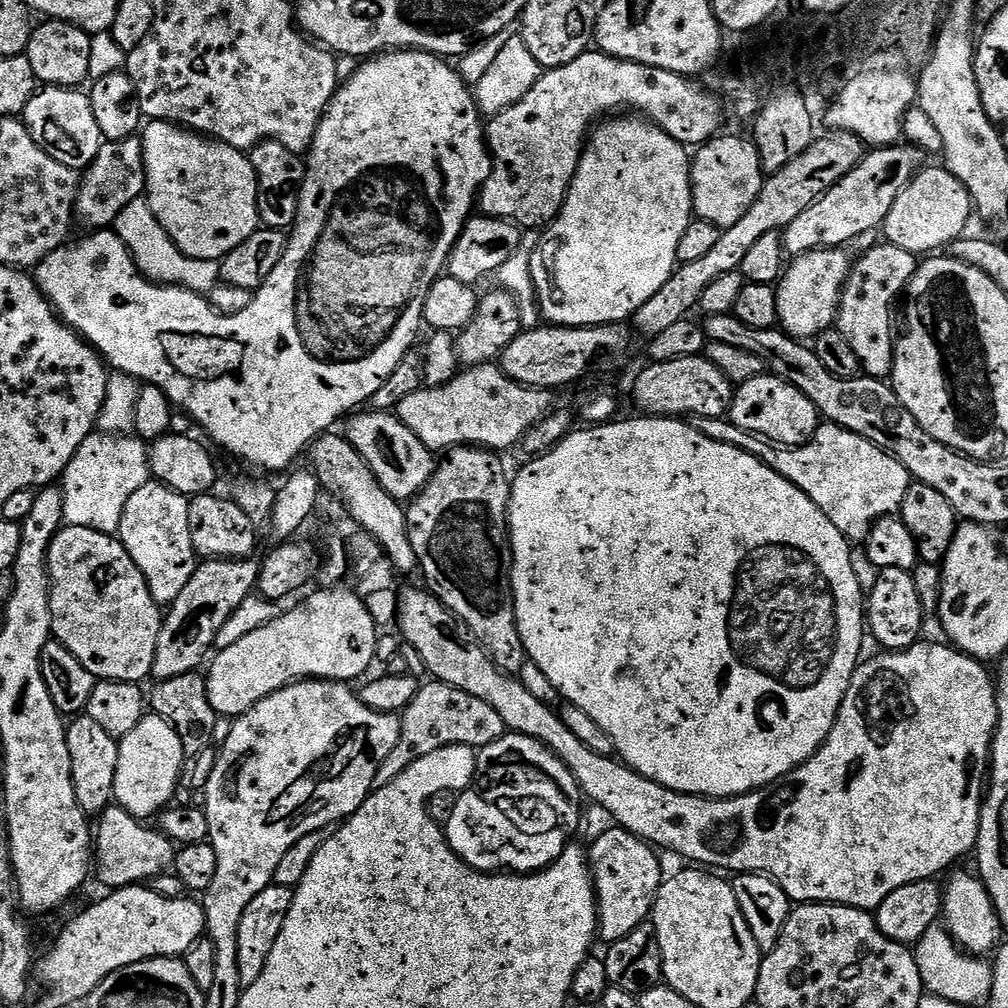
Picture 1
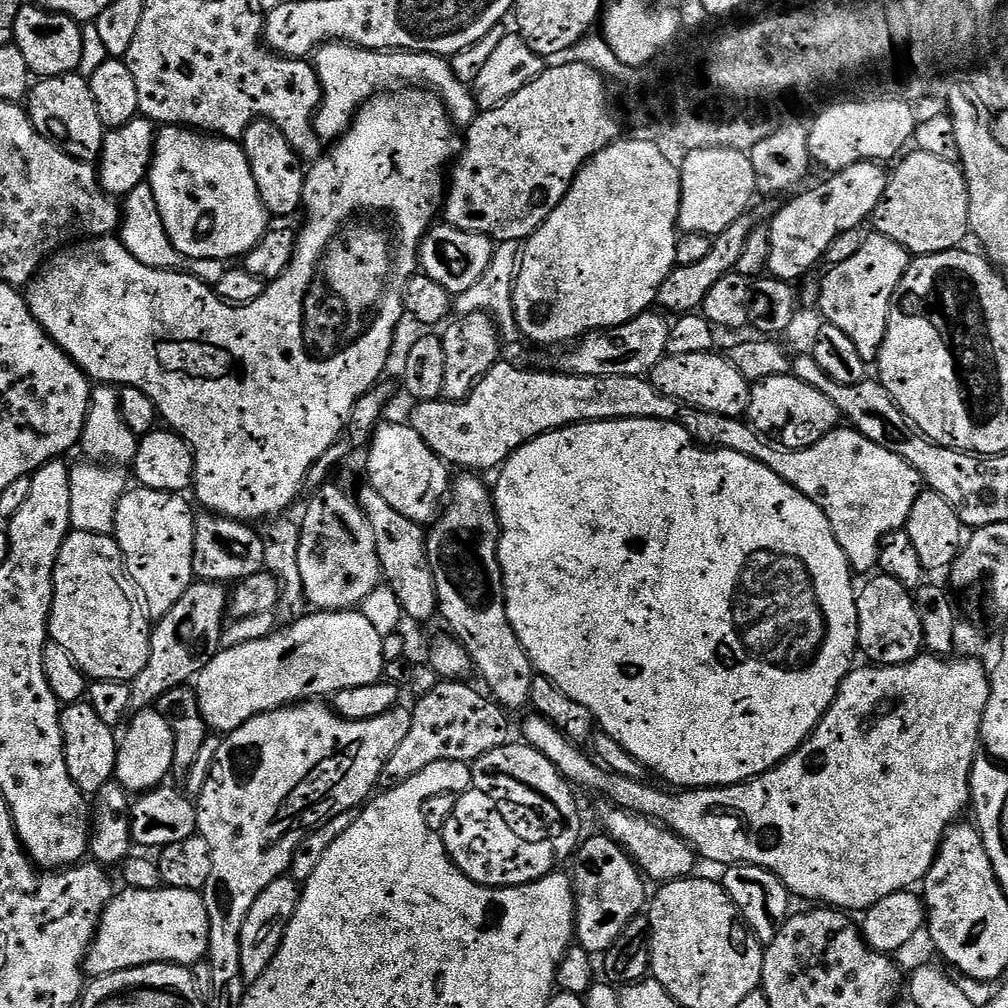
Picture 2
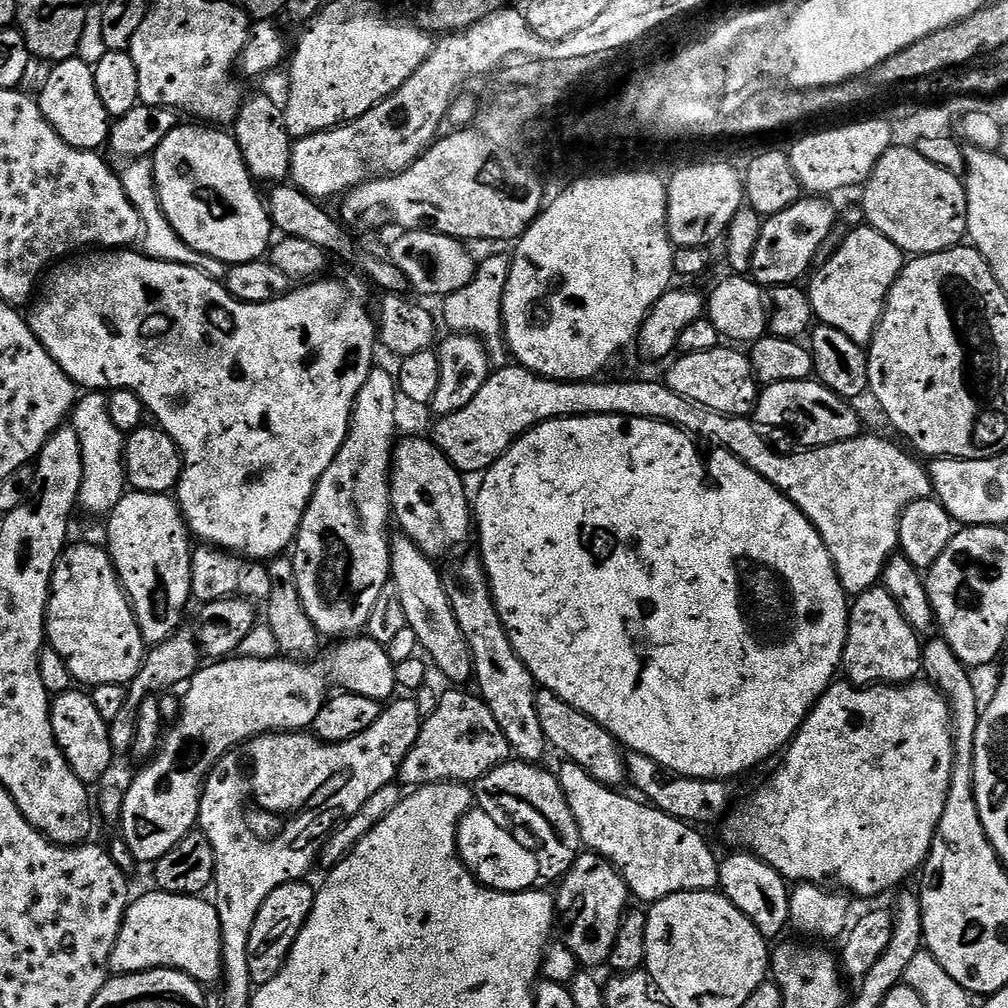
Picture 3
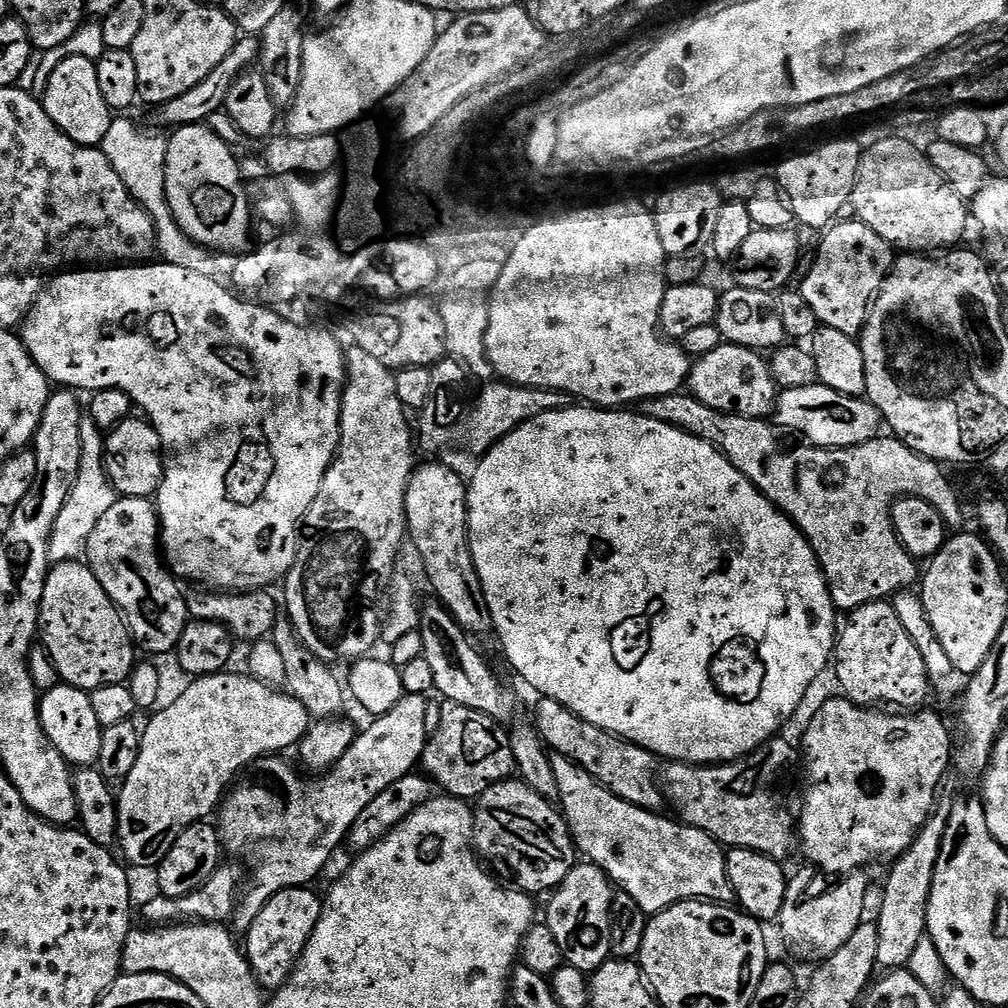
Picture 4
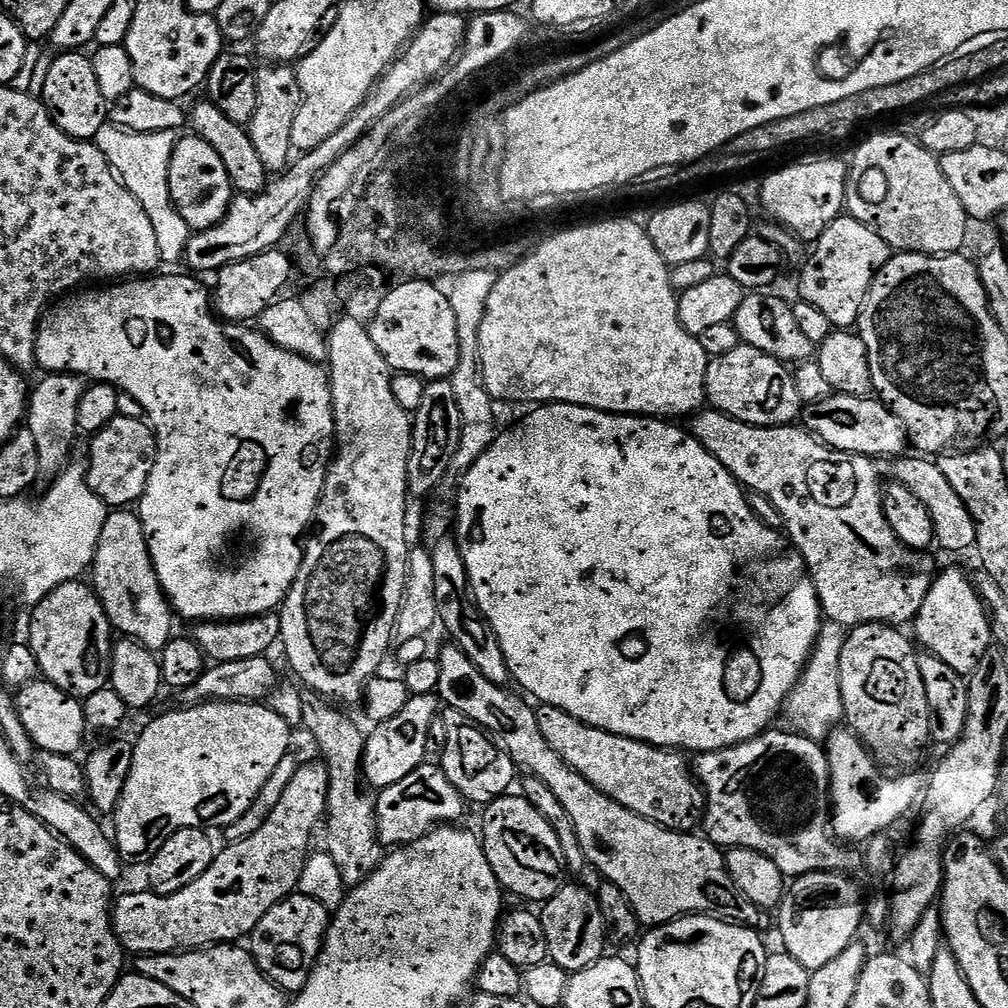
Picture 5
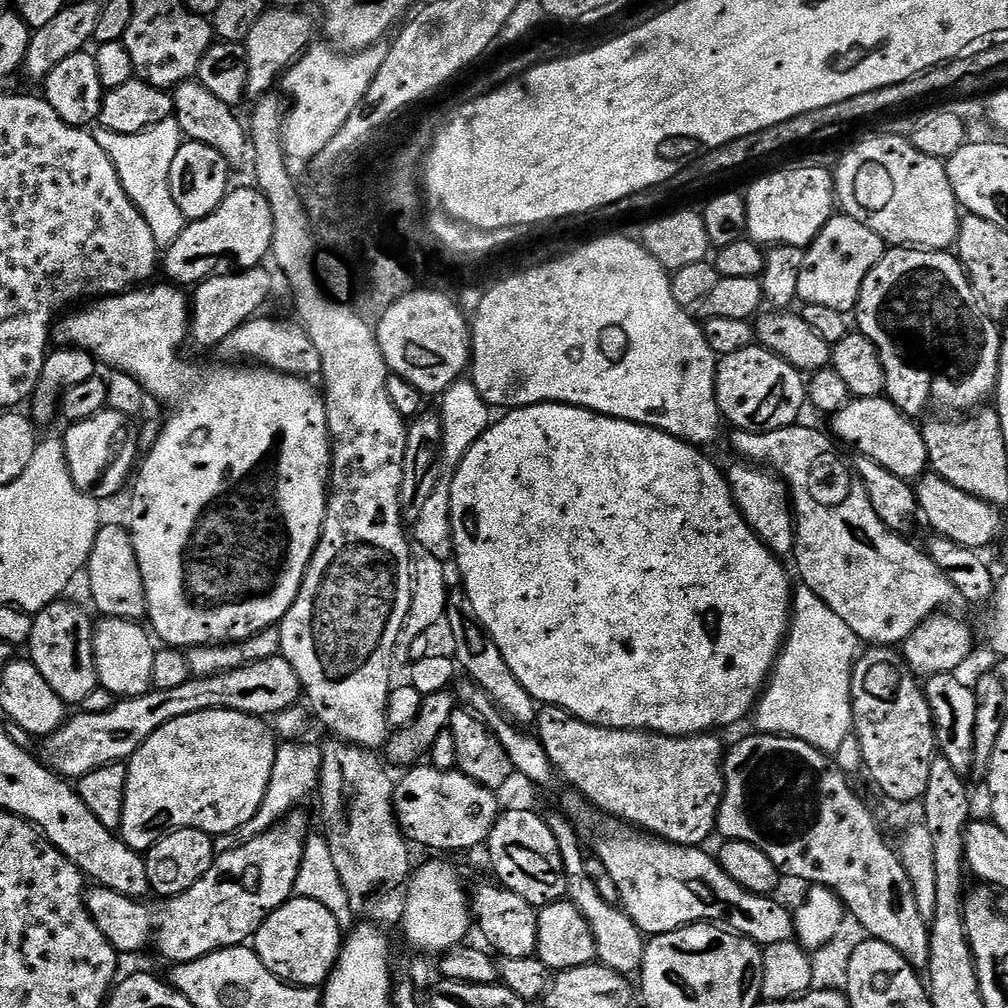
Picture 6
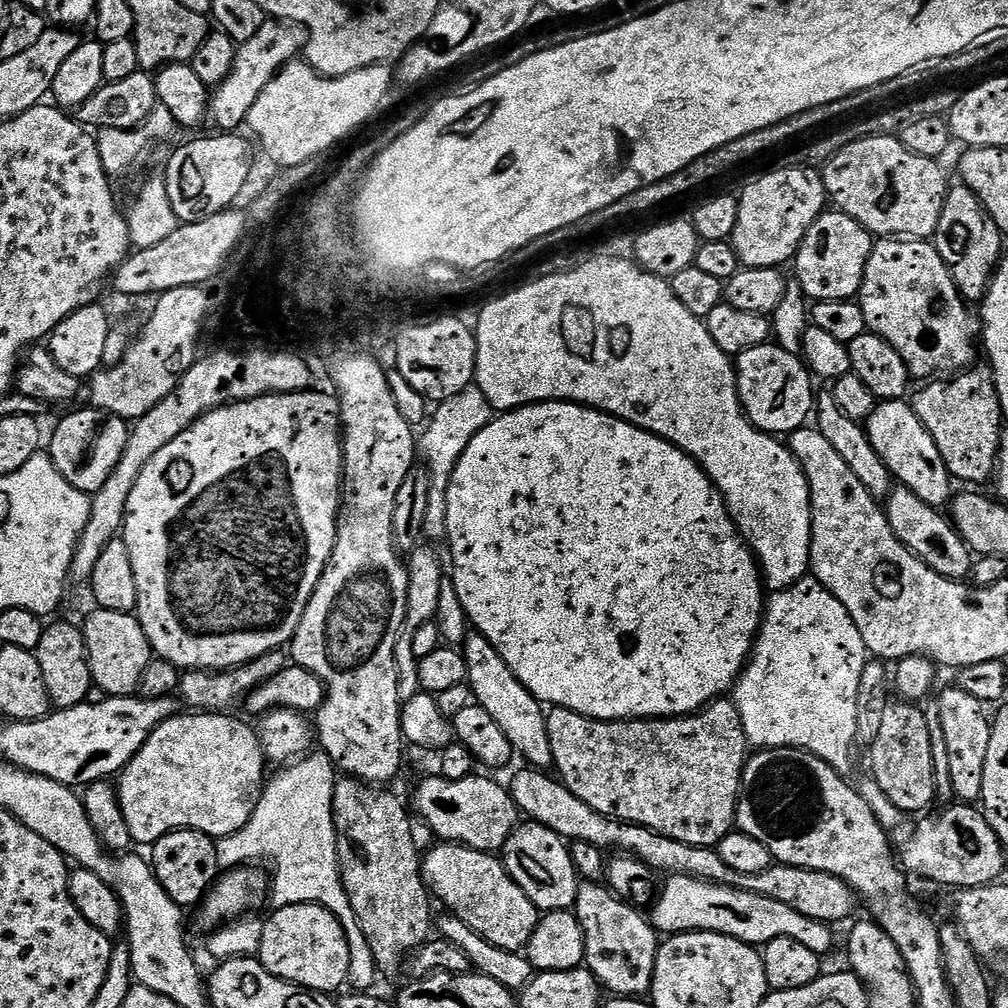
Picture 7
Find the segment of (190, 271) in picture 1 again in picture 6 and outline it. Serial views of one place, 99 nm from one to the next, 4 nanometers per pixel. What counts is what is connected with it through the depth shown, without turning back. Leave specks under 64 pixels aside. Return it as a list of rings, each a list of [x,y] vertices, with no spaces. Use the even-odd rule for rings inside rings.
[[[171,118],[136,134],[115,133],[100,126],[94,135],[98,146],[102,146],[110,162],[114,162],[114,170],[118,170],[118,178],[130,202],[134,202],[142,218],[146,218],[146,226],[150,226],[154,242],[161,249],[169,248],[186,225],[182,210],[178,210],[178,202],[174,202],[174,194],[170,190],[170,166],[174,166],[174,158],[182,143],[179,122]]]

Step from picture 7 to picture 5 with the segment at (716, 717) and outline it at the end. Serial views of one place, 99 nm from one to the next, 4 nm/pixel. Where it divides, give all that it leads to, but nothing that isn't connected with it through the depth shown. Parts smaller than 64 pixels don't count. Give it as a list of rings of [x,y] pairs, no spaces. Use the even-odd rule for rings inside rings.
[[[540,704],[536,708],[538,718],[538,730],[542,730],[542,738],[550,742],[550,746],[562,759],[572,767],[590,786],[594,786],[602,794],[606,794],[618,806],[626,806],[634,814],[646,818],[655,824],[661,824],[663,828],[669,828],[675,832],[692,832],[701,823],[704,811],[704,790],[700,787],[693,769],[684,759],[685,753],[680,750],[656,748],[653,744],[647,744],[641,740],[631,740],[618,734],[610,734],[601,728],[595,728],[589,724],[583,724],[578,718],[566,714],[549,704]]]

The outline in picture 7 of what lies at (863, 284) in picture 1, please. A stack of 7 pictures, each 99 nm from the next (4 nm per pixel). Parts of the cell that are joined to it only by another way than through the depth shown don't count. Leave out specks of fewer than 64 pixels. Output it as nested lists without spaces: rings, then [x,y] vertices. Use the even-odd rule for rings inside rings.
[[[826,210],[816,219],[814,226],[810,226],[796,251],[794,279],[800,283],[809,301],[853,299],[864,281],[873,243],[872,233],[857,220],[839,210]]]

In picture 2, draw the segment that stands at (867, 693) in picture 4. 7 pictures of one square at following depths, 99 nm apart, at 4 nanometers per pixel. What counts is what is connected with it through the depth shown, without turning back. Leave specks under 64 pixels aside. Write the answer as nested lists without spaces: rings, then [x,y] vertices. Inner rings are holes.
[[[883,574],[871,577],[865,588],[856,593],[858,606],[858,648],[869,656],[873,665],[905,664],[921,655],[924,648],[922,618],[918,618],[913,593],[902,582]],[[876,576],[876,577],[875,577]]]

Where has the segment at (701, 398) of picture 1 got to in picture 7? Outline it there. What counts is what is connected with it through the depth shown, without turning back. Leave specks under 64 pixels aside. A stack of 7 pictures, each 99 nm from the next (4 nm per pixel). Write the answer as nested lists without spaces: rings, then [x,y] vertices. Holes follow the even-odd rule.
[[[769,342],[762,346],[754,346],[754,350],[746,350],[741,356],[735,357],[734,367],[736,393],[740,396],[740,404],[744,407],[749,422],[755,428],[761,428],[769,434],[791,434],[809,423],[814,412],[814,392],[812,396],[814,377],[809,372],[807,363],[800,356],[782,350],[775,342]]]

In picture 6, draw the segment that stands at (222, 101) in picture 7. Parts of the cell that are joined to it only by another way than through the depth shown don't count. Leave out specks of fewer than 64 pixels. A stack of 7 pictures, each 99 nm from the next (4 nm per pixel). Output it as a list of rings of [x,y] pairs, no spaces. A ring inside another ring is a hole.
[[[281,6],[273,10],[265,10],[262,18],[250,30],[246,41],[248,52],[248,96],[259,98],[265,92],[273,91],[283,73],[287,72],[306,49],[313,43],[312,20],[304,10],[293,10]]]

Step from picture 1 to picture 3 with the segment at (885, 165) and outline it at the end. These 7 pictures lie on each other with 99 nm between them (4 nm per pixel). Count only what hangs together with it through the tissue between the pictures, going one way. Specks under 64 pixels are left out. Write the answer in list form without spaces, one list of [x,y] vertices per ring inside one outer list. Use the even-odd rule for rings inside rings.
[[[801,198],[794,206],[767,217],[758,234],[758,246],[754,246],[751,279],[764,290],[796,284],[799,276],[813,267],[812,259],[827,242],[835,224],[836,208],[824,198]]]

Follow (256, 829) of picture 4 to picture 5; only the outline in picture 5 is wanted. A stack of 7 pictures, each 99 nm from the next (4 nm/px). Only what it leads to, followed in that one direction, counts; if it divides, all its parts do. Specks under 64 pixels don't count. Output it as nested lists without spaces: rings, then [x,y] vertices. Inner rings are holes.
[[[433,694],[409,696],[406,706],[394,718],[375,725],[376,733],[369,735],[364,741],[364,763],[362,776],[365,781],[373,784],[373,789],[379,790],[386,786],[394,786],[394,782],[402,782],[410,770],[425,763],[429,755],[427,750],[427,734],[430,724],[437,718],[442,704]]]

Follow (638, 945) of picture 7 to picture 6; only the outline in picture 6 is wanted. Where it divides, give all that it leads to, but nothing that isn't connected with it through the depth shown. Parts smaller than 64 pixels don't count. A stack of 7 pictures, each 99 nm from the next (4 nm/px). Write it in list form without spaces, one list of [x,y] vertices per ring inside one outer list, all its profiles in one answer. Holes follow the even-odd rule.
[[[561,811],[543,813],[546,826],[550,826],[550,834],[554,834],[554,842],[558,842],[558,854],[562,854],[562,866],[566,874],[566,896],[574,906],[590,922],[590,930],[594,934],[596,954],[599,963],[615,972],[630,976],[637,973],[644,961],[646,937],[634,926],[631,918],[624,913],[623,907],[606,902],[602,894],[594,887],[594,881],[586,874],[586,848],[576,825]],[[581,844],[581,845],[580,845]],[[584,848],[585,852],[584,852]]]

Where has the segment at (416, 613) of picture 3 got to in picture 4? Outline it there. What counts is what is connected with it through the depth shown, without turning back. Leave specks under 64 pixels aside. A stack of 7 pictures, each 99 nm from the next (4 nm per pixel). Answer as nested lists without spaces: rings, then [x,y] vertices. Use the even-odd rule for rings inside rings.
[[[439,602],[423,605],[420,608],[420,627],[422,646],[426,662],[430,662],[434,673],[434,689],[444,700],[458,702],[458,706],[470,706],[490,718],[501,722],[507,721],[508,708],[504,705],[504,688],[498,677],[492,673],[484,656],[475,648],[473,637],[458,626],[444,605]]]

